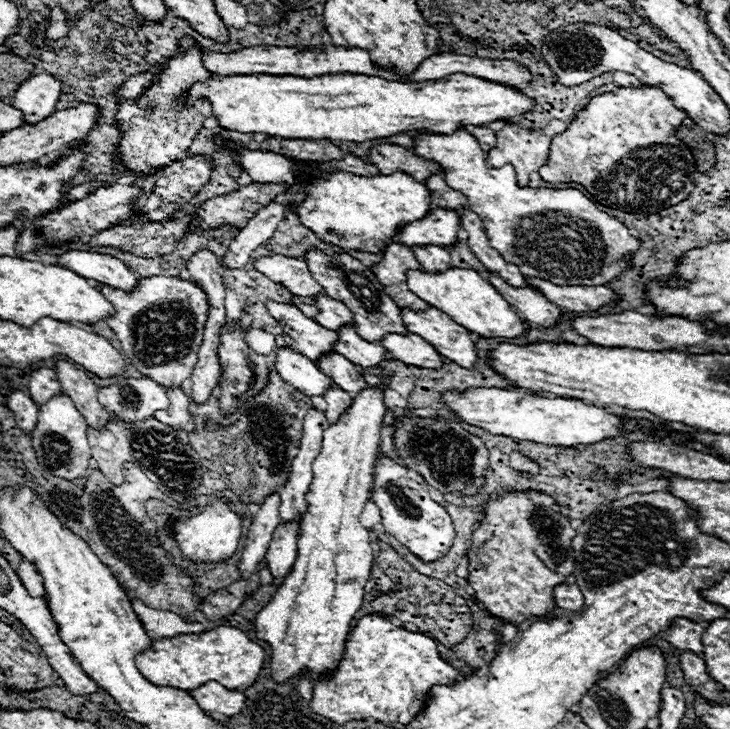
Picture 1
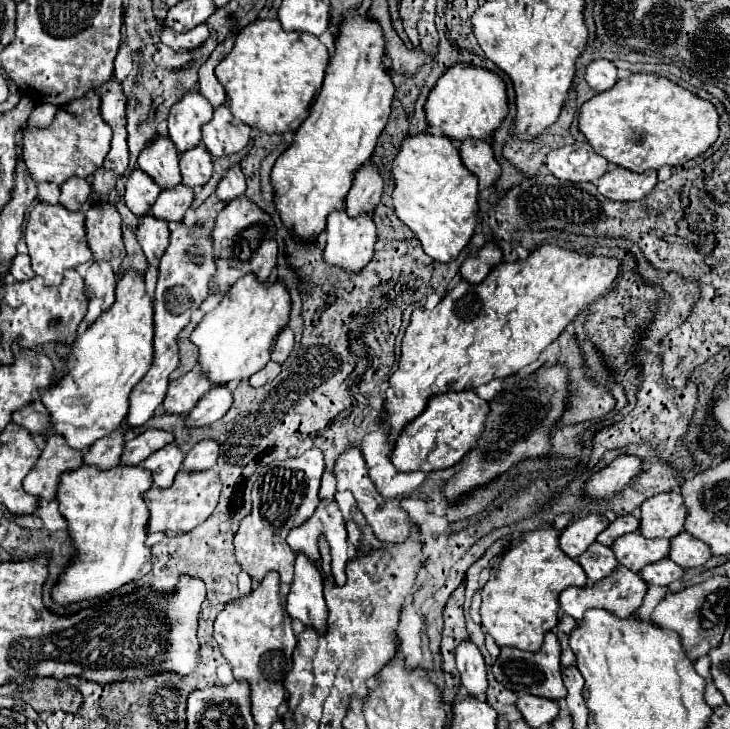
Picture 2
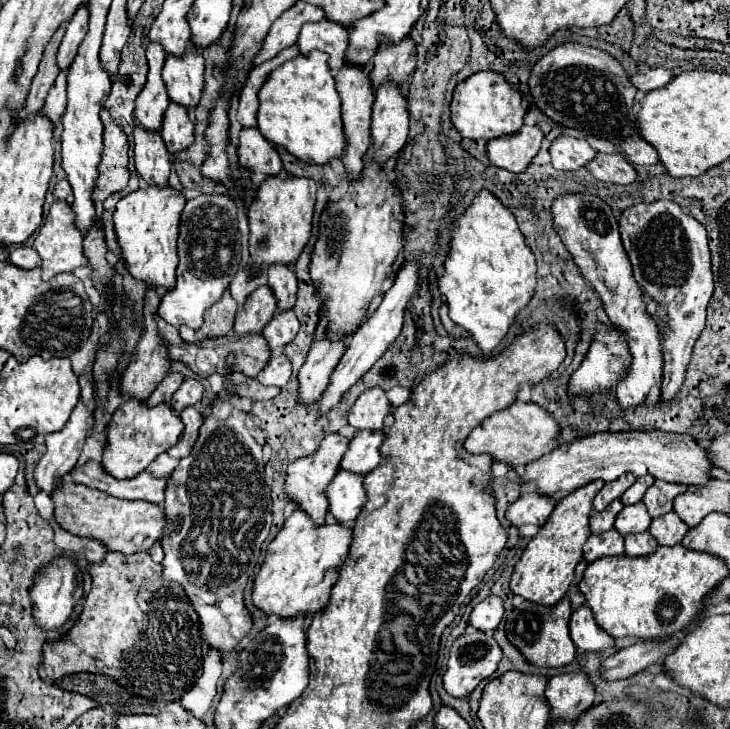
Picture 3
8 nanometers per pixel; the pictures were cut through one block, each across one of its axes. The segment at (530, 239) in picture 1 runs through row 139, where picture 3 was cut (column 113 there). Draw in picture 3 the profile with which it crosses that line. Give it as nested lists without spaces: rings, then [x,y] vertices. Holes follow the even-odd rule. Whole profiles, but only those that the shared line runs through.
[[[124,398],[124,402],[112,414],[112,420],[108,424],[106,452],[102,458],[106,472],[110,472],[116,478],[132,478],[132,476],[140,474],[158,454],[166,452],[170,446],[172,448],[168,450],[168,454],[172,458],[180,460],[184,456],[188,456],[198,438],[198,430],[202,426],[202,414],[194,406],[188,406],[180,412],[180,418],[176,416],[176,412],[172,410],[172,406],[168,402],[158,404],[158,406],[148,406],[146,400]]]

